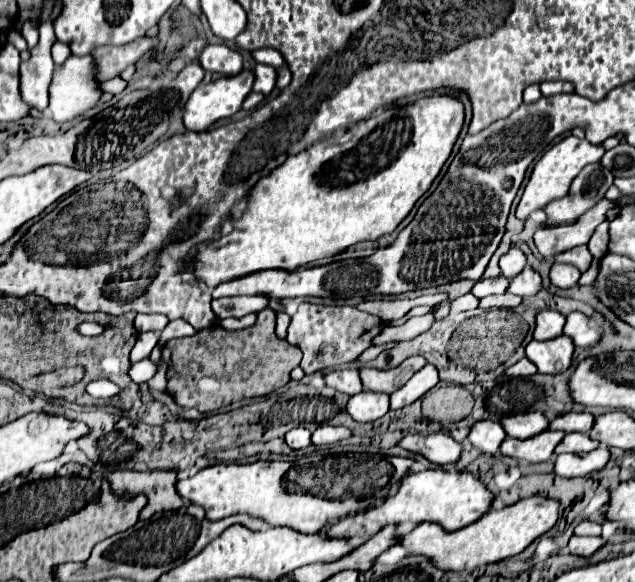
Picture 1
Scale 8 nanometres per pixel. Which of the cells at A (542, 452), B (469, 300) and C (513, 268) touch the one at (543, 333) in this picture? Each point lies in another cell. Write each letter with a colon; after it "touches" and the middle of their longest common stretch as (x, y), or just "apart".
A: apart
B: apart
C: apart

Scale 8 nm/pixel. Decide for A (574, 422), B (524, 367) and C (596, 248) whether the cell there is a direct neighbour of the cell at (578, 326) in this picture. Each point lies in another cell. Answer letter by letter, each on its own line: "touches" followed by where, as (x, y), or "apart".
A: apart
B: apart
C: apart

